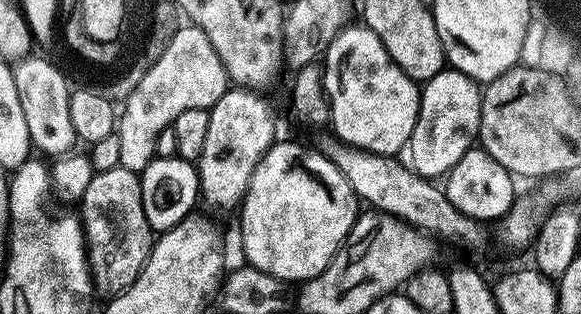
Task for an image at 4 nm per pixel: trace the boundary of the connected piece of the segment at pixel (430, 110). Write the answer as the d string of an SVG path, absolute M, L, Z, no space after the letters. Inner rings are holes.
M443 68L421 89L417 124L410 136L410 166L429 180L447 175L456 162L472 147L478 137L482 113L482 88L471 76Z

